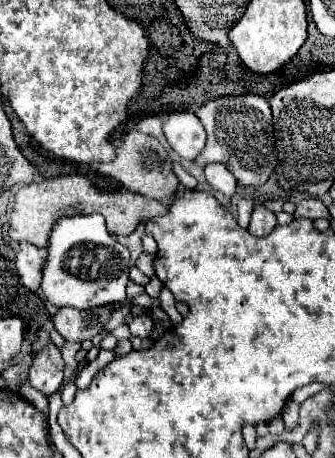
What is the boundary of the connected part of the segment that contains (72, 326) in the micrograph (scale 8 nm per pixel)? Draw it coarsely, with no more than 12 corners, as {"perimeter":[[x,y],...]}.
{"perimeter":[[110,306],[60,308],[54,328],[66,342],[92,340],[104,330]]}

